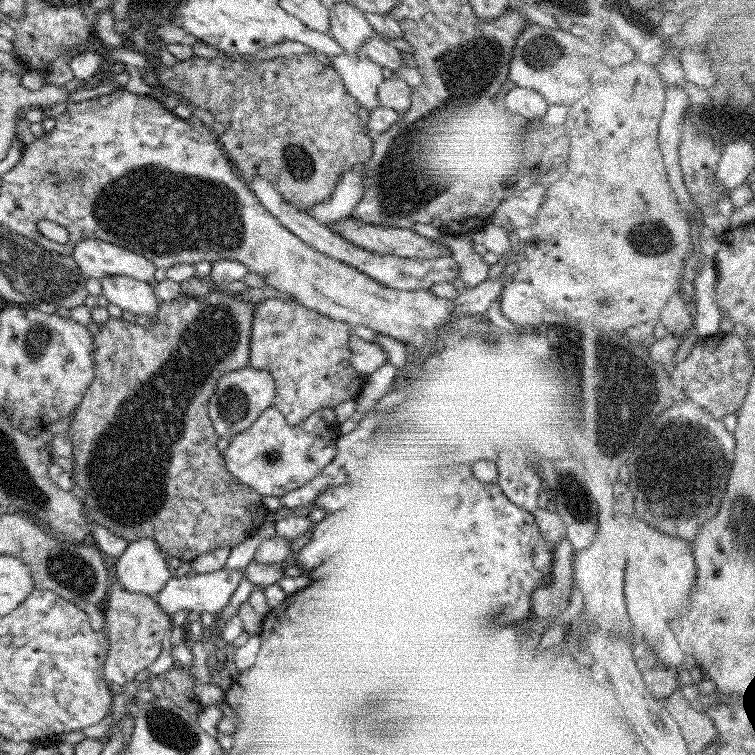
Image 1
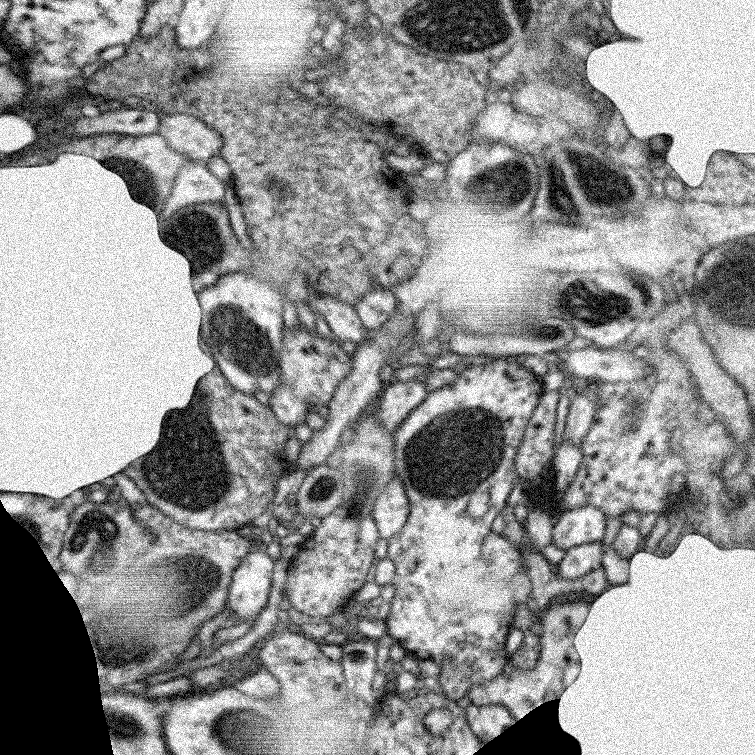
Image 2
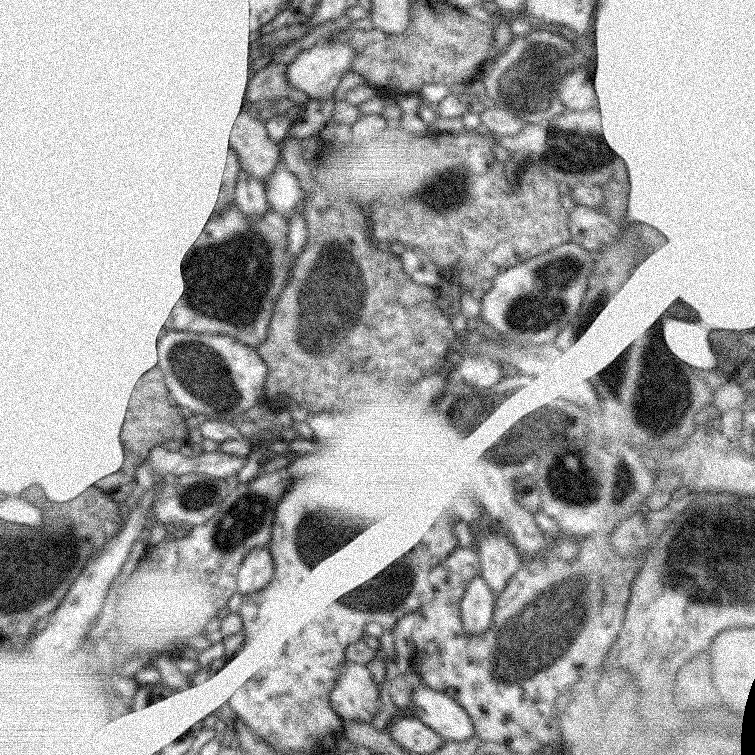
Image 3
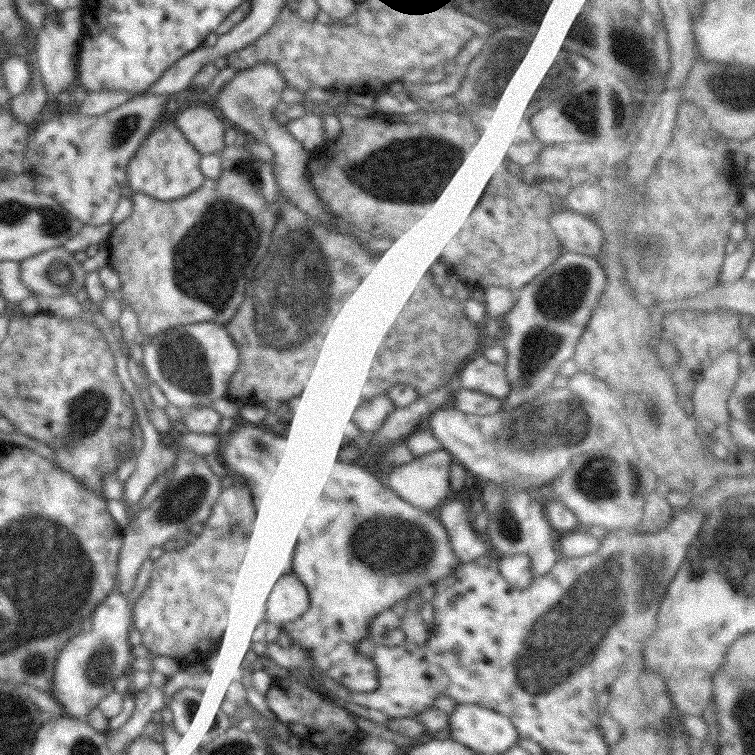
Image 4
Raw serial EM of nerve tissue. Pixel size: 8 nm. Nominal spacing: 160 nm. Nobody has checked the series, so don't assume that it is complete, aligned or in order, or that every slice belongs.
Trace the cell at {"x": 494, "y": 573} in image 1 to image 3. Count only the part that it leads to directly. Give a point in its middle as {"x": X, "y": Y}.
{"x": 325, "y": 541}

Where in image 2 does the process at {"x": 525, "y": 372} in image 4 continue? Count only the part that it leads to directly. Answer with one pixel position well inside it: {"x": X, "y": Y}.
{"x": 489, "y": 185}

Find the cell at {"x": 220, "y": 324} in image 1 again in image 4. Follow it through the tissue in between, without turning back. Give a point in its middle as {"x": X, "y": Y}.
{"x": 55, "y": 377}

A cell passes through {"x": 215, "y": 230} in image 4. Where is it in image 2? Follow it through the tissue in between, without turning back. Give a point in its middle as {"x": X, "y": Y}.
{"x": 191, "y": 247}

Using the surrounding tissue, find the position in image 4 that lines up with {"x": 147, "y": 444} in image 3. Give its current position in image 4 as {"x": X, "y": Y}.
{"x": 138, "y": 450}

